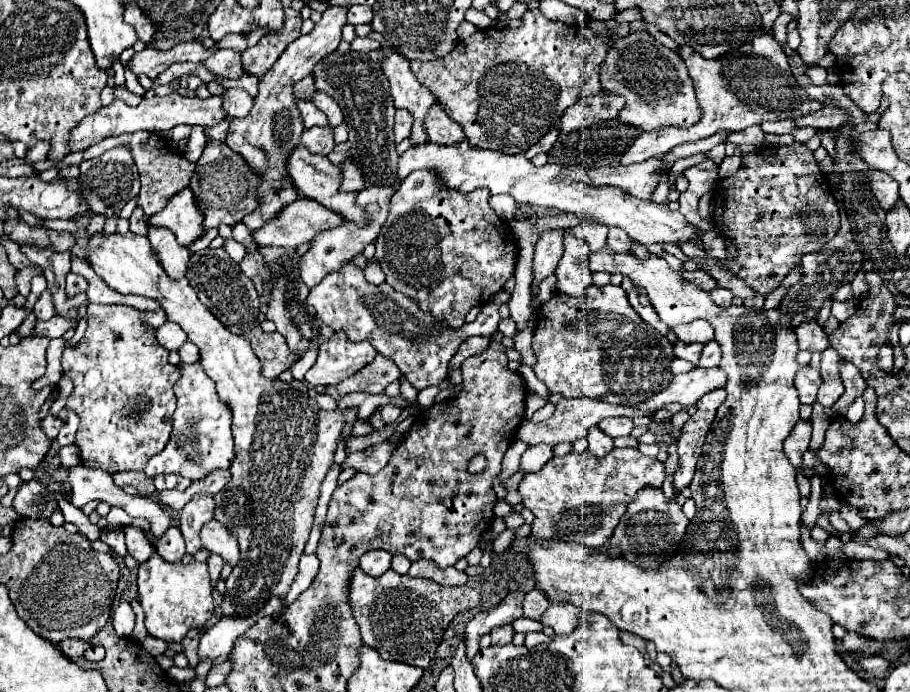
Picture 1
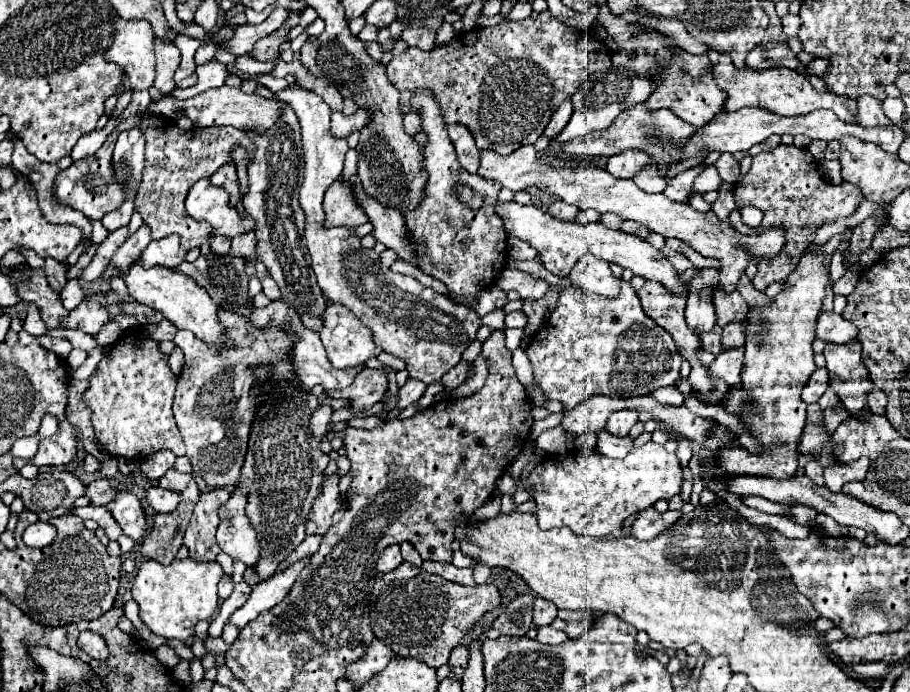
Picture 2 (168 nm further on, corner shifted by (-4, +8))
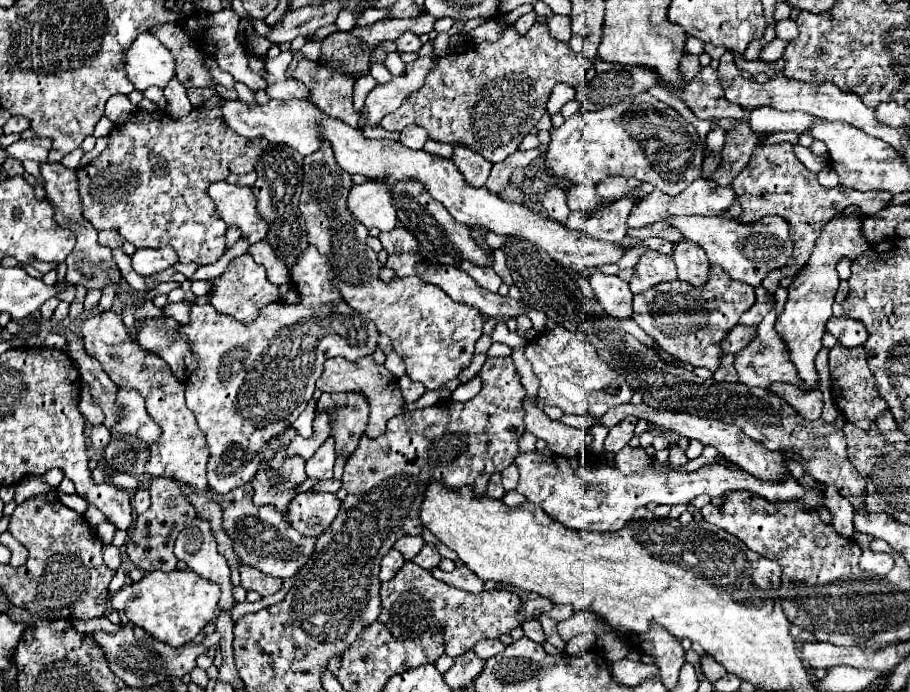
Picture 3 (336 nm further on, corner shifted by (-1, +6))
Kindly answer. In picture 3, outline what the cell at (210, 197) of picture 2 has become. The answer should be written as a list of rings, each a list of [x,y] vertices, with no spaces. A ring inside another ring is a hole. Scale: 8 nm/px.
[[[217,181],[209,185],[207,195],[213,199],[217,215],[227,225],[235,225],[249,243],[265,239],[269,225],[255,213],[257,201],[251,187],[239,187],[229,185],[225,181]]]

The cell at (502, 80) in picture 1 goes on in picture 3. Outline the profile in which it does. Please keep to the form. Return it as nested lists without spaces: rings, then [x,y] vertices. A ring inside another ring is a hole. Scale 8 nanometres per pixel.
[[[537,21],[531,31],[525,35],[519,35],[515,31],[515,25],[509,25],[501,39],[489,43],[473,43],[463,53],[447,53],[437,59],[435,67],[427,73],[425,85],[411,93],[403,105],[385,115],[381,121],[381,127],[385,131],[401,131],[405,125],[421,125],[429,131],[429,137],[443,143],[459,143],[467,145],[473,151],[481,153],[487,161],[499,163],[511,153],[517,151],[517,145],[523,141],[523,137],[535,127],[535,123],[545,115],[545,107],[549,101],[549,95],[557,83],[567,83],[569,87],[577,87],[585,81],[585,73],[589,69],[589,61],[571,49],[569,43],[557,41],[549,35],[547,23]]]

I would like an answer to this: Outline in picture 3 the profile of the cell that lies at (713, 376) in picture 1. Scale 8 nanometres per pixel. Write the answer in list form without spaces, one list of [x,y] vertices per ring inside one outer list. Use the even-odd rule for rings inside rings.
[[[775,307],[765,315],[765,319],[759,325],[759,335],[735,355],[733,367],[737,371],[737,377],[741,383],[749,387],[769,387],[775,381],[785,381],[785,383],[797,383],[797,371],[793,369],[793,363],[789,361],[789,353],[785,349],[785,343],[775,331]]]

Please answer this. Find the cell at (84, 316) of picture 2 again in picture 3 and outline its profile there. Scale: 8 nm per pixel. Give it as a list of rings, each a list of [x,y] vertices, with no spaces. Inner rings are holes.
[[[103,311],[93,317],[87,317],[81,323],[81,335],[85,341],[85,349],[89,355],[99,359],[105,373],[113,379],[117,387],[131,387],[137,389],[145,397],[145,407],[153,421],[163,429],[163,435],[157,443],[149,447],[149,463],[147,473],[159,475],[159,477],[173,477],[197,491],[207,491],[207,479],[205,479],[205,463],[209,457],[209,451],[205,447],[205,437],[199,431],[193,413],[185,407],[183,397],[183,383],[173,379],[169,365],[151,353],[145,353],[135,341],[131,341],[121,315],[115,311]]]

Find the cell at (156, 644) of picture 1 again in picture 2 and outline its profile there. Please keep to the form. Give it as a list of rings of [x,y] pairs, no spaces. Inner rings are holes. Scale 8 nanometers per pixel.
[[[172,639],[172,641],[168,641],[168,645],[170,645],[182,659],[186,659],[186,661],[194,661],[194,659],[196,659],[194,653],[192,653],[192,649],[190,649],[184,641],[176,641],[176,639]]]

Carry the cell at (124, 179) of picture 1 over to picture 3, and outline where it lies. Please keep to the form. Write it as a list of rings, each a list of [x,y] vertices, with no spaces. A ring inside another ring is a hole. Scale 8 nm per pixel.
[[[99,231],[99,243],[115,249],[115,247],[121,247],[123,237],[119,235],[119,231]]]

